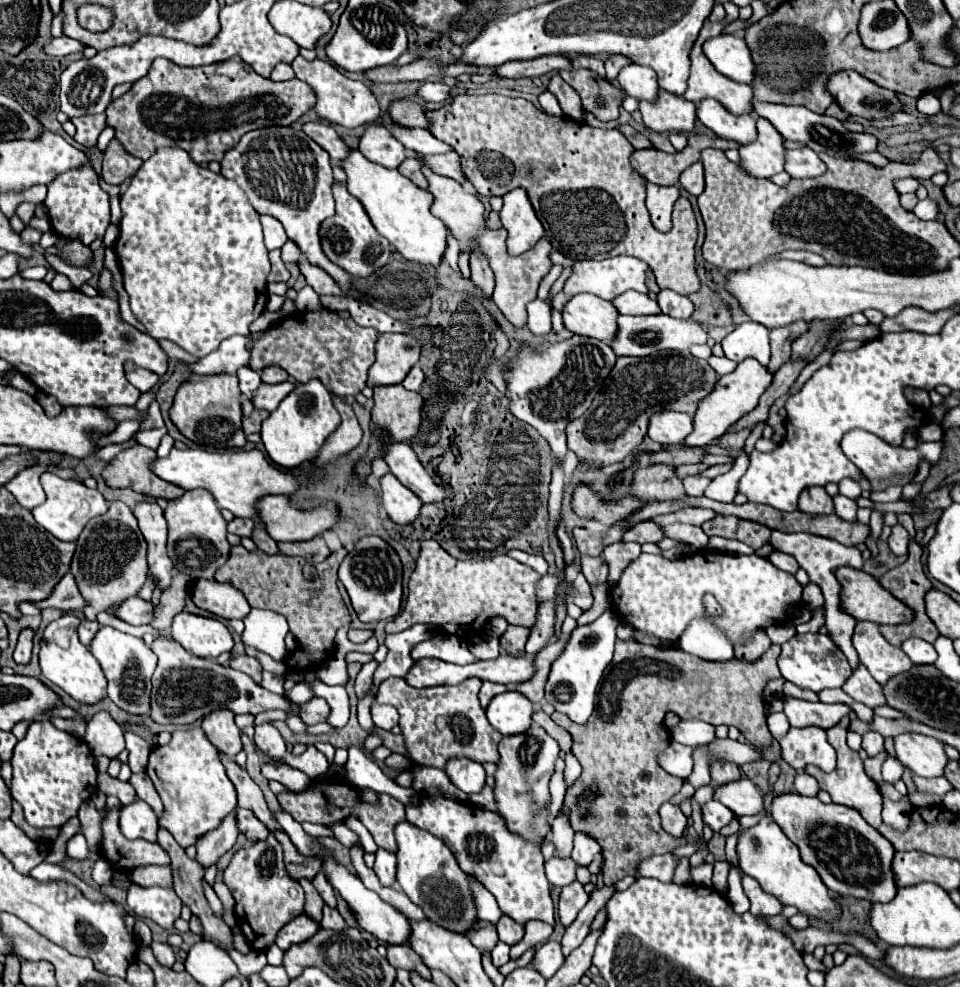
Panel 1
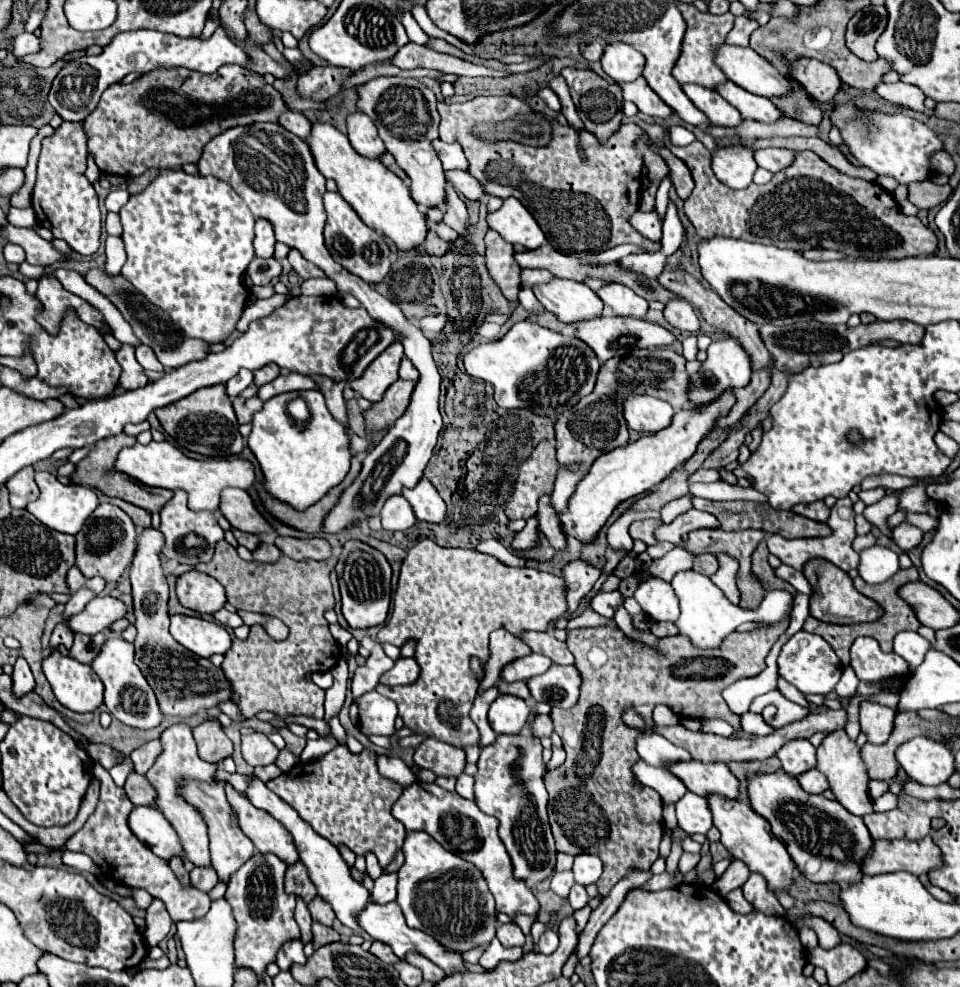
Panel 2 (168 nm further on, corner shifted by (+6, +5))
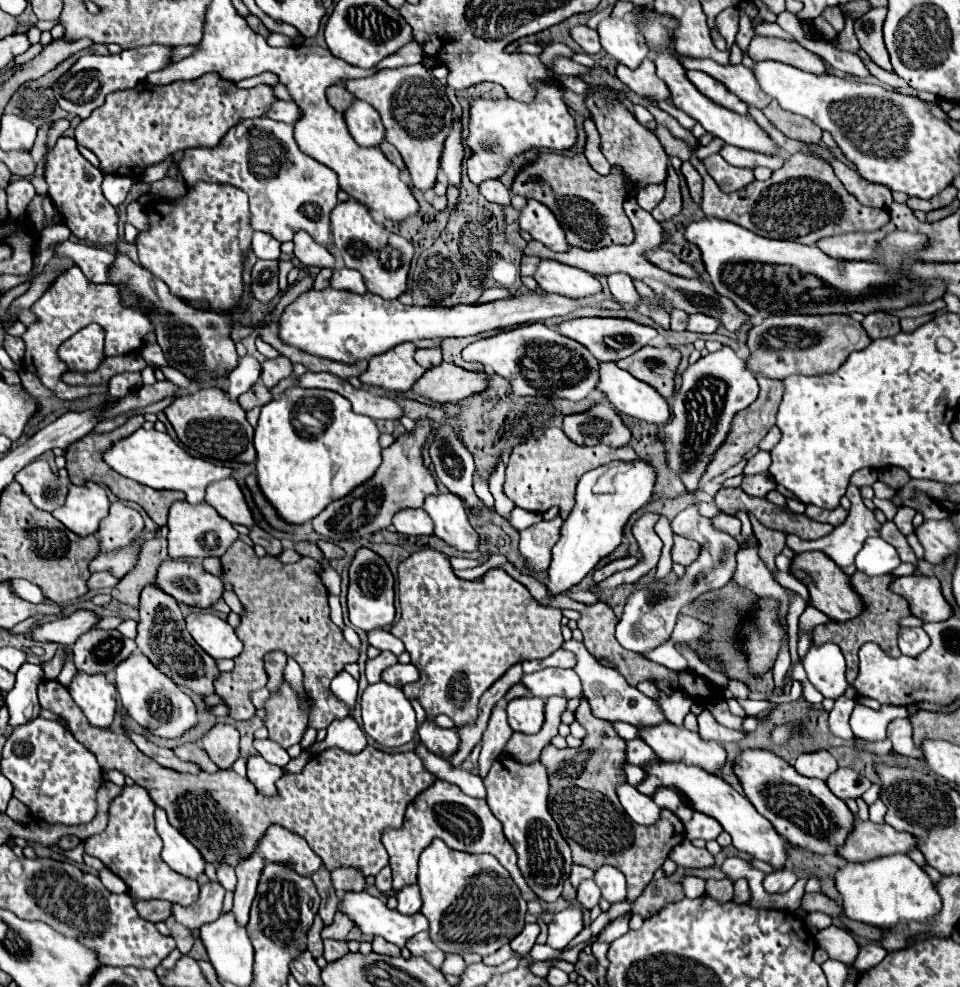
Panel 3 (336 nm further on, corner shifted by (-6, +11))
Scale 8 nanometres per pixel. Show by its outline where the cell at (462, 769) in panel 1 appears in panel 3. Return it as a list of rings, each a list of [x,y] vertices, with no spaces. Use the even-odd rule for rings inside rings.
[[[426,719],[418,727],[418,735],[422,745],[426,745],[428,751],[432,751],[438,757],[452,757],[458,749],[458,735],[454,729],[442,729],[434,721]]]

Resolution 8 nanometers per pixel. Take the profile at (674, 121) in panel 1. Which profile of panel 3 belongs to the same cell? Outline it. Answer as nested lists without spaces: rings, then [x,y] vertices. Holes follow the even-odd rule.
[[[646,57],[636,69],[628,69],[626,65],[616,63],[616,77],[640,97],[646,97],[650,101],[670,99],[666,83],[656,75],[656,65],[652,57]]]

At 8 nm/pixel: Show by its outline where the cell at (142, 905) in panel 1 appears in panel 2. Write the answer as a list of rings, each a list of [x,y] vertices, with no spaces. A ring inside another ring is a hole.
[[[152,899],[152,903],[146,909],[146,929],[144,937],[148,945],[158,945],[162,939],[166,939],[168,931],[172,927],[172,919],[160,899]]]

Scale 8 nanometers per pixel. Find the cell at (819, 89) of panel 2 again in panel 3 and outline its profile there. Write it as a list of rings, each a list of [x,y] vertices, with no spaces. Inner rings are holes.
[[[754,35],[754,39],[748,45],[748,57],[752,61],[780,61],[786,65],[792,65],[802,71],[810,71],[816,75],[826,73],[826,67],[818,55],[810,53],[796,41],[784,41],[776,37],[762,37]]]

